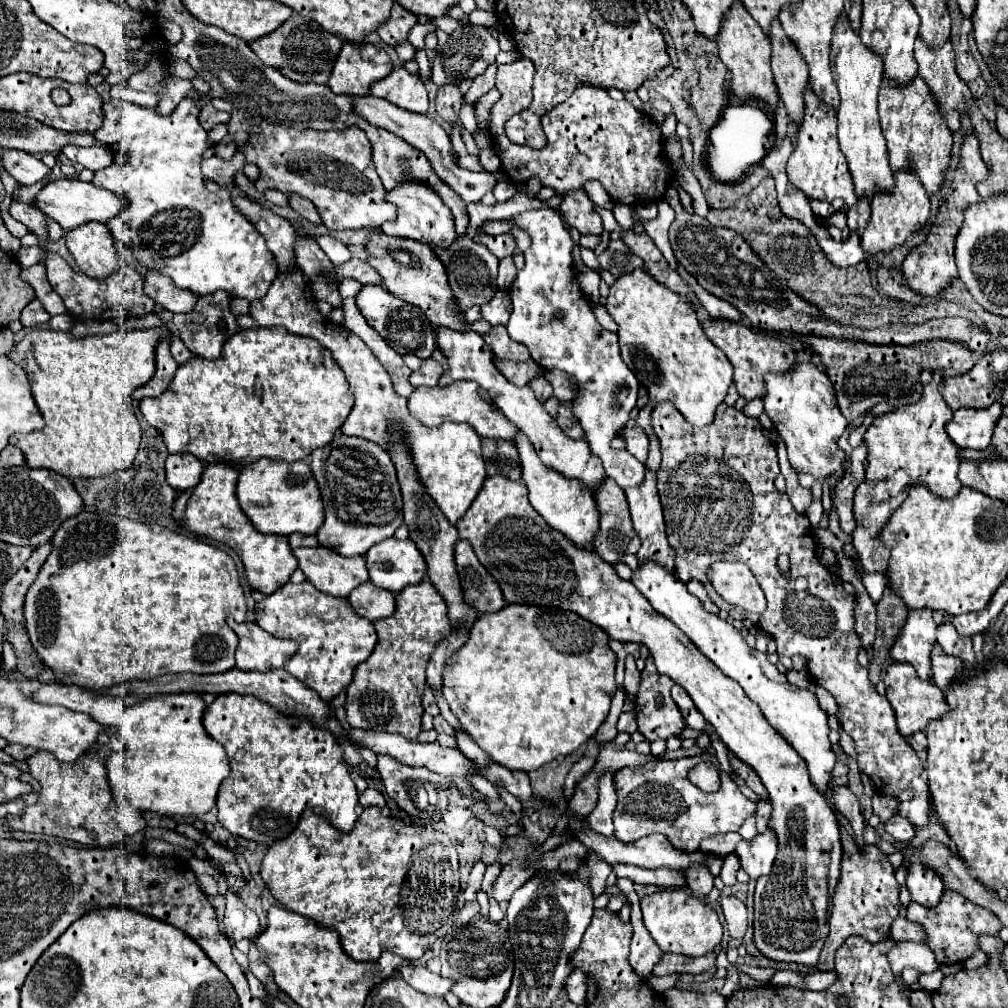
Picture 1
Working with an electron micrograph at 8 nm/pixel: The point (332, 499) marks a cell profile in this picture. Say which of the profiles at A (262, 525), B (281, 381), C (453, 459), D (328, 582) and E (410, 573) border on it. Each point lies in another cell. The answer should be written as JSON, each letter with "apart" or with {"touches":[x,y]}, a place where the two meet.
{"A":{"touches":[319,494]},"B":{"touches":[322,445]},"C":{"touches":[364,439]},"D":{"touches":[338,552]},"E":{"touches":[377,543]}}

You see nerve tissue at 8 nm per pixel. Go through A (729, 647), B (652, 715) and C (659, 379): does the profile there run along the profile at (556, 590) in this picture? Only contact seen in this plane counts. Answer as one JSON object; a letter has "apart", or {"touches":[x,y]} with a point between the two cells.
{"A":{"touches":[736,682]},"B":{"touches":[660,672]},"C":"apart"}

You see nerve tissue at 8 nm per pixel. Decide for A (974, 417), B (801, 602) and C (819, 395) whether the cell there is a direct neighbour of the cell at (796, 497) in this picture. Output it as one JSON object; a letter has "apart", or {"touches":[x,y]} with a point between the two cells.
{"A":"apart","B":{"touches":[792,505]},"C":{"touches":[787,455]}}

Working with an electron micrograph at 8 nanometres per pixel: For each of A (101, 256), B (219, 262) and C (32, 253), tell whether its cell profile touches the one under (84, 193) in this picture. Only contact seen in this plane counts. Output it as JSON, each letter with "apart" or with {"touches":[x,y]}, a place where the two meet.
{"A":{"touches":[87,222]},"B":{"touches":[115,195]},"C":"apart"}

